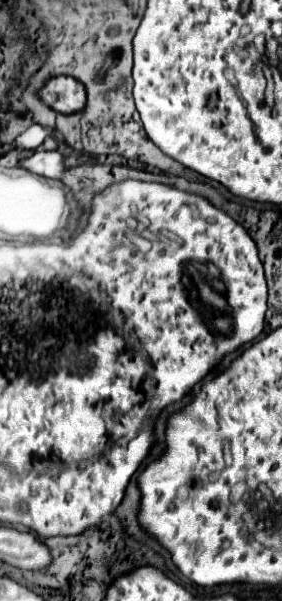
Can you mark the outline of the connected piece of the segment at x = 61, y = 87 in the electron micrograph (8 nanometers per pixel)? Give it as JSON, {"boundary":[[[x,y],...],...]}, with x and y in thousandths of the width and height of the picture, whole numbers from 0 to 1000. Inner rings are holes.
{"boundary":[[[188,126],[138,150],[145,170],[195,186],[259,190],[301,180],[301,143],[252,126]]]}

